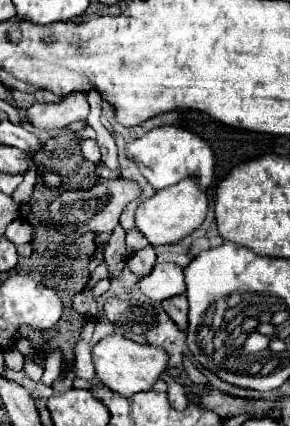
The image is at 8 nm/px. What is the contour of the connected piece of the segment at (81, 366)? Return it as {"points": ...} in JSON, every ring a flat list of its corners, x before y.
{"points":[[90,318,87,321,86,326,81,332,79,341,77,342,74,353,75,353,75,363,74,371,78,378,86,379,90,382,94,382,96,385,99,384,99,380,96,377,95,369,93,366,90,341,96,326,96,319]]}

